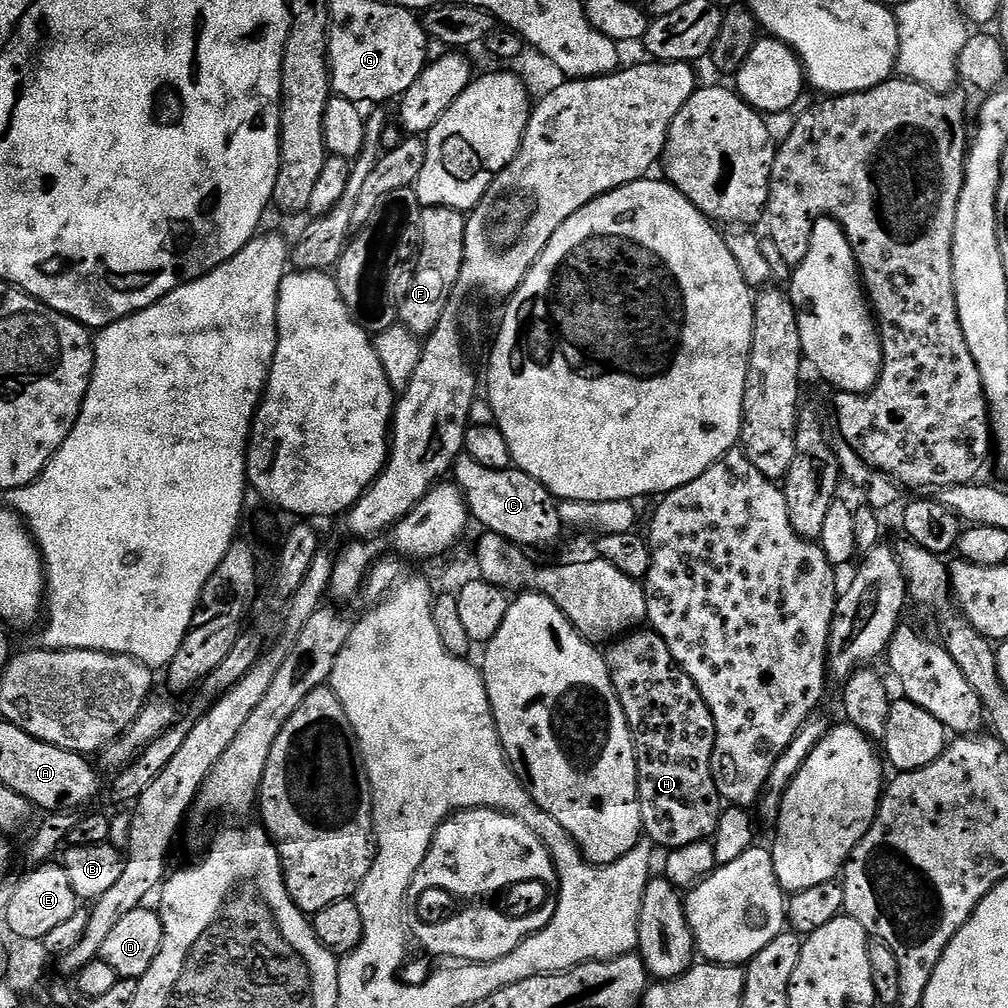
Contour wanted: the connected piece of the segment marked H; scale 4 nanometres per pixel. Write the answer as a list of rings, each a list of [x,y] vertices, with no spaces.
[[[633,630],[607,645],[610,682],[626,714],[636,755],[636,800],[640,804],[640,827],[649,845],[671,850],[690,842],[711,841],[720,821],[722,801],[712,777],[712,755],[716,731],[710,706],[698,694],[698,686],[674,662],[670,646],[657,632]]]

